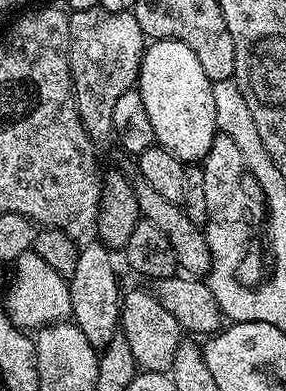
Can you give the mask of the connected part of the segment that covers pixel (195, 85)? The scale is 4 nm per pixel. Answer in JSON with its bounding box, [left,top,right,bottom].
[138,41,218,162]

